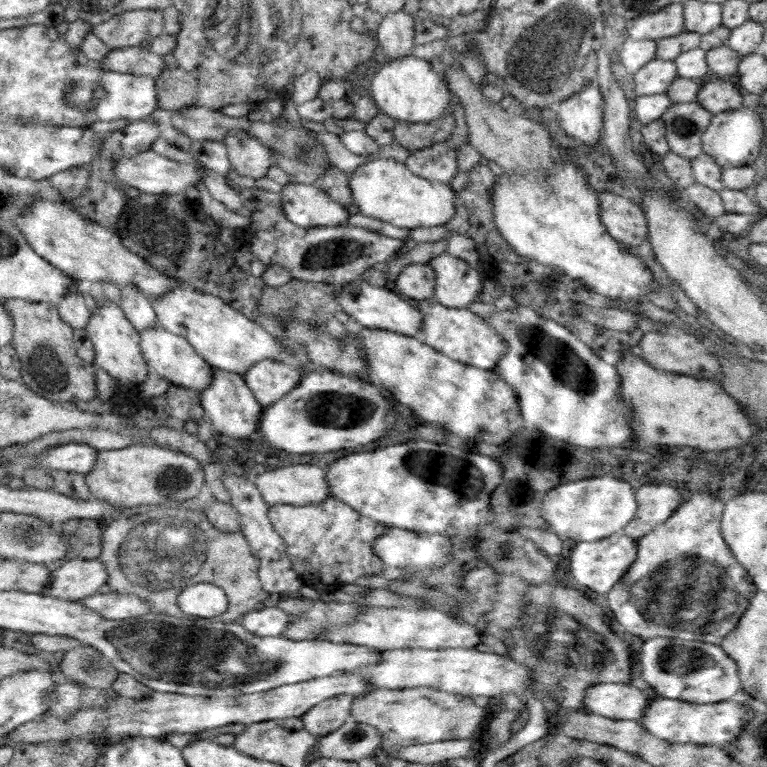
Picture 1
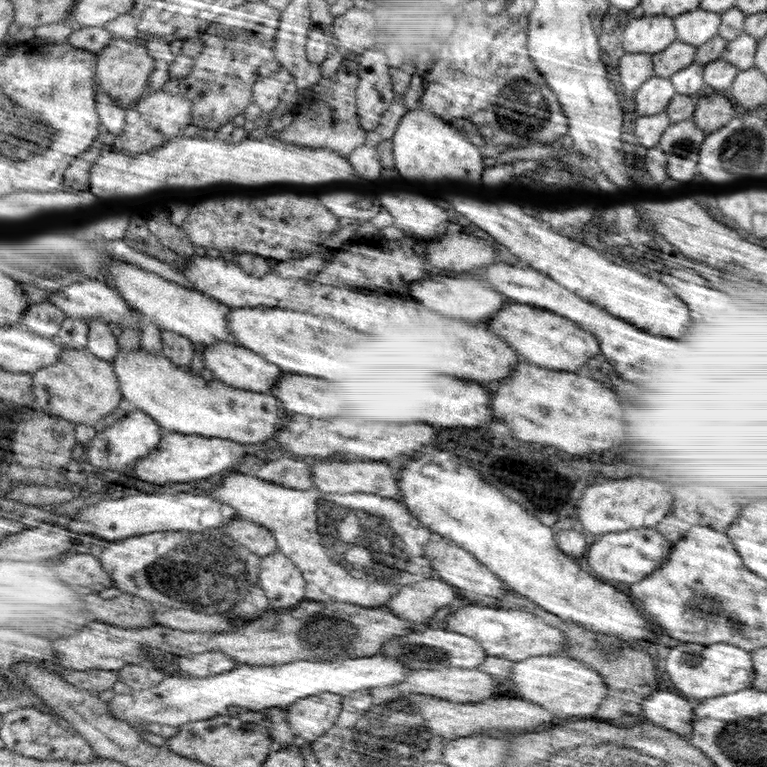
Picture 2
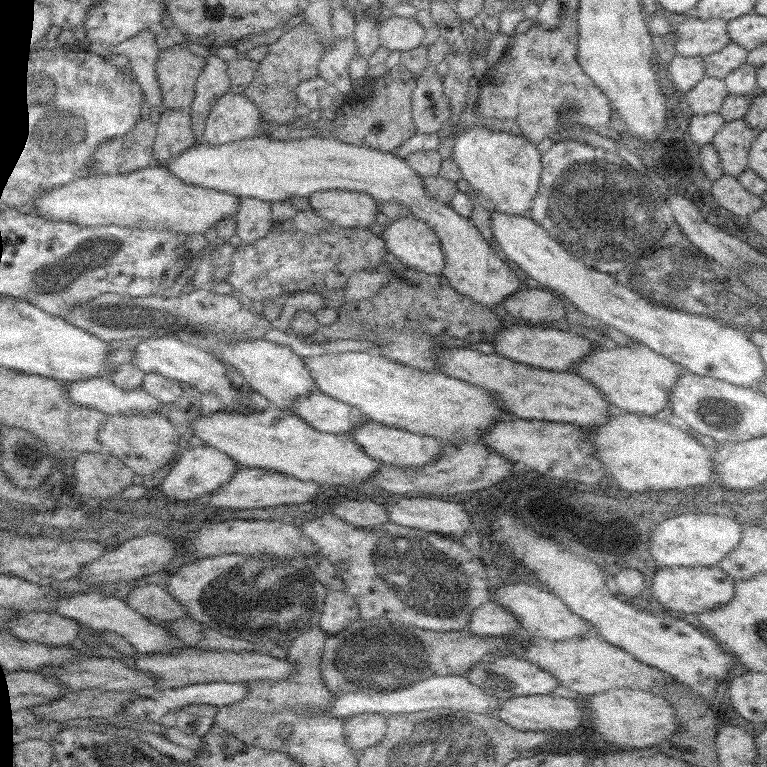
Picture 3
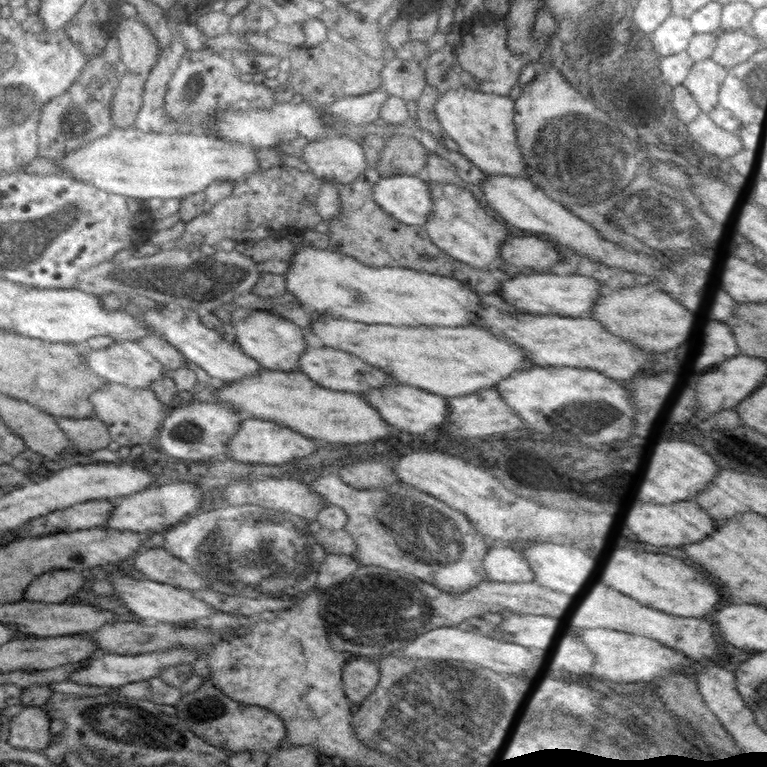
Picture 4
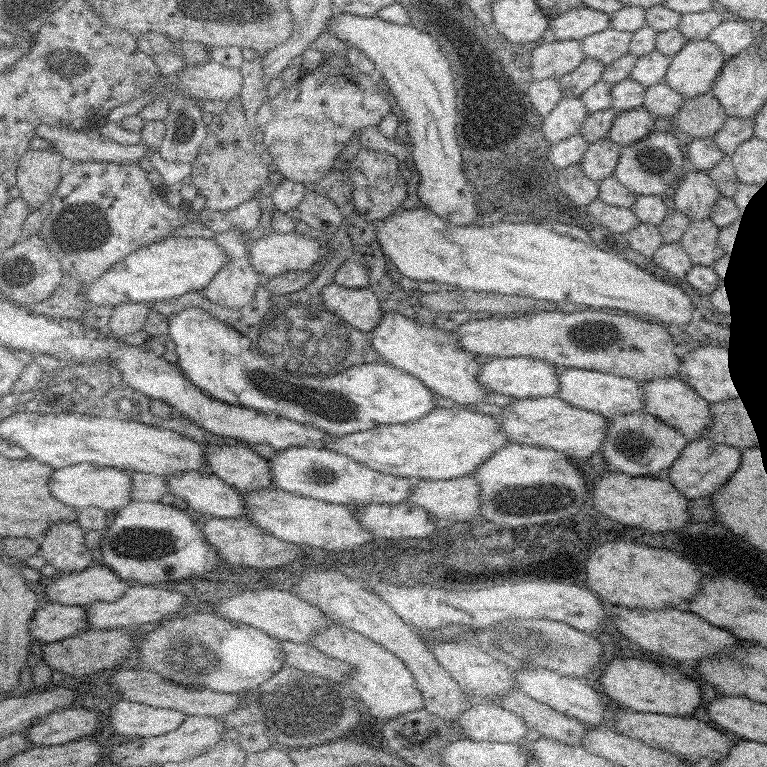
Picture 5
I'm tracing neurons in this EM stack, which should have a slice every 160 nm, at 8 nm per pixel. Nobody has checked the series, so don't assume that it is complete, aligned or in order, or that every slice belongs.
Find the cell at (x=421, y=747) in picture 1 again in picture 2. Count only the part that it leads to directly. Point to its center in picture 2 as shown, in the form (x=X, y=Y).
(x=472, y=757)

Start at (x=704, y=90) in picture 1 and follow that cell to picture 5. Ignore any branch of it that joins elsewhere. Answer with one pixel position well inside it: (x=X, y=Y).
(x=630, y=127)

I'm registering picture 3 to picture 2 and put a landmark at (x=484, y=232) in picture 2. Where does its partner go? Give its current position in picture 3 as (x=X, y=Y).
(x=540, y=284)

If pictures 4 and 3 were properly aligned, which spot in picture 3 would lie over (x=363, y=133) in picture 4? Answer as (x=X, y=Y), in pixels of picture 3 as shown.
(x=392, y=182)

